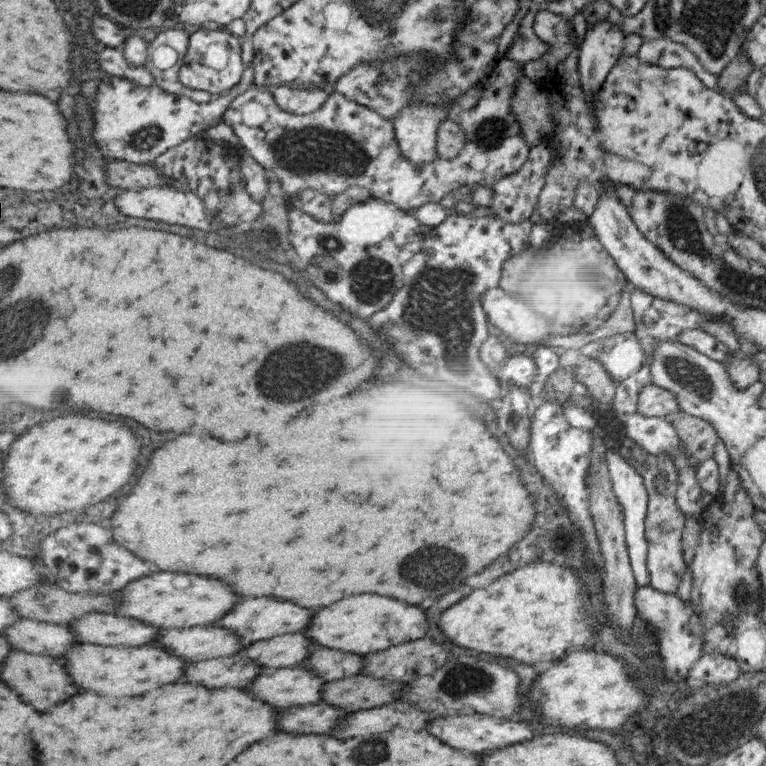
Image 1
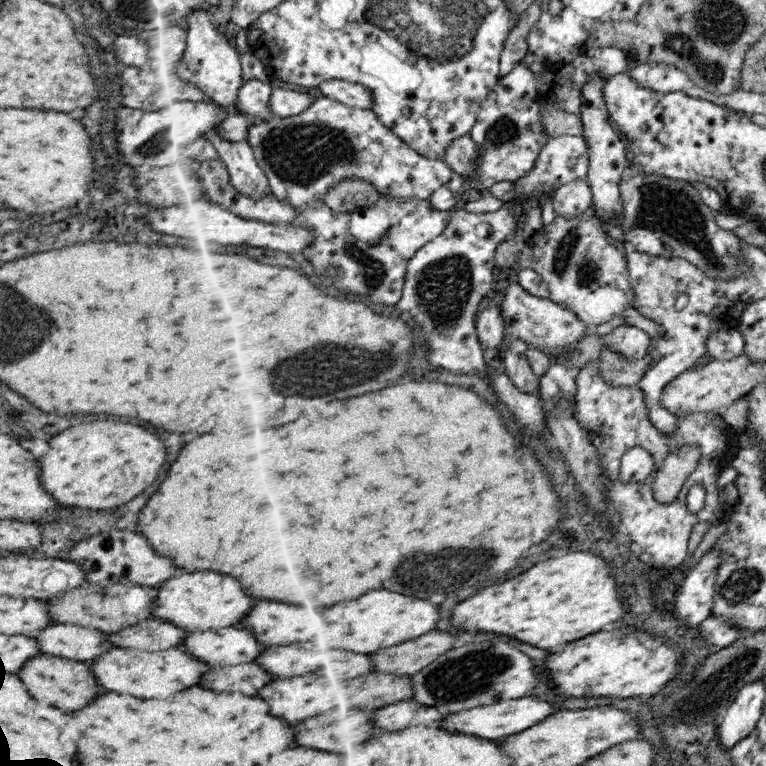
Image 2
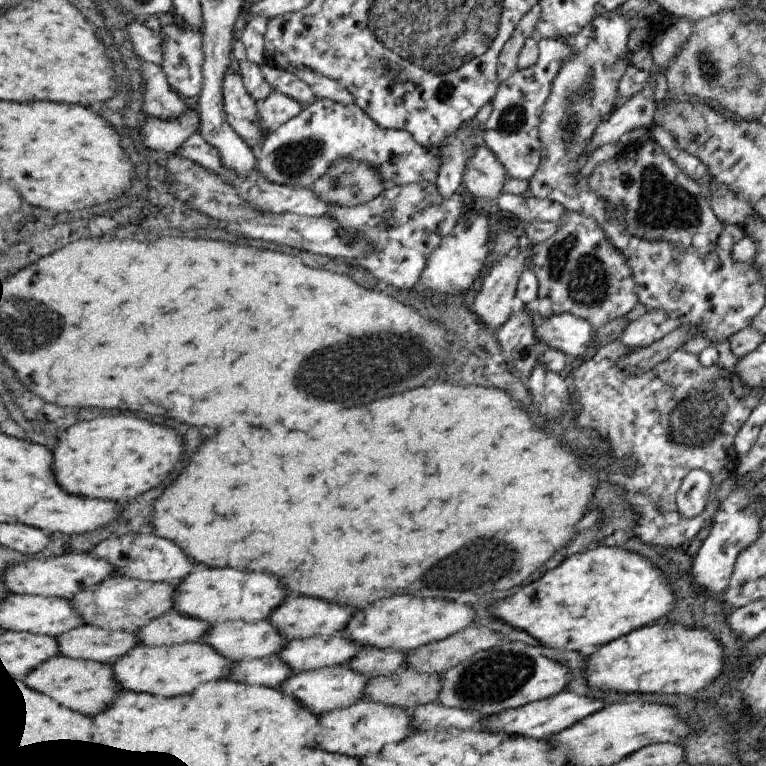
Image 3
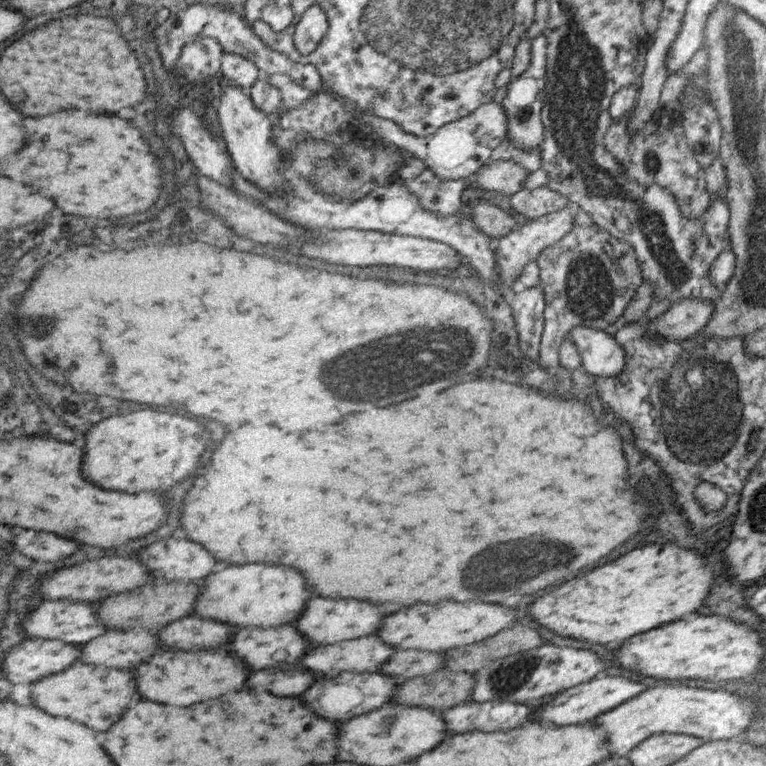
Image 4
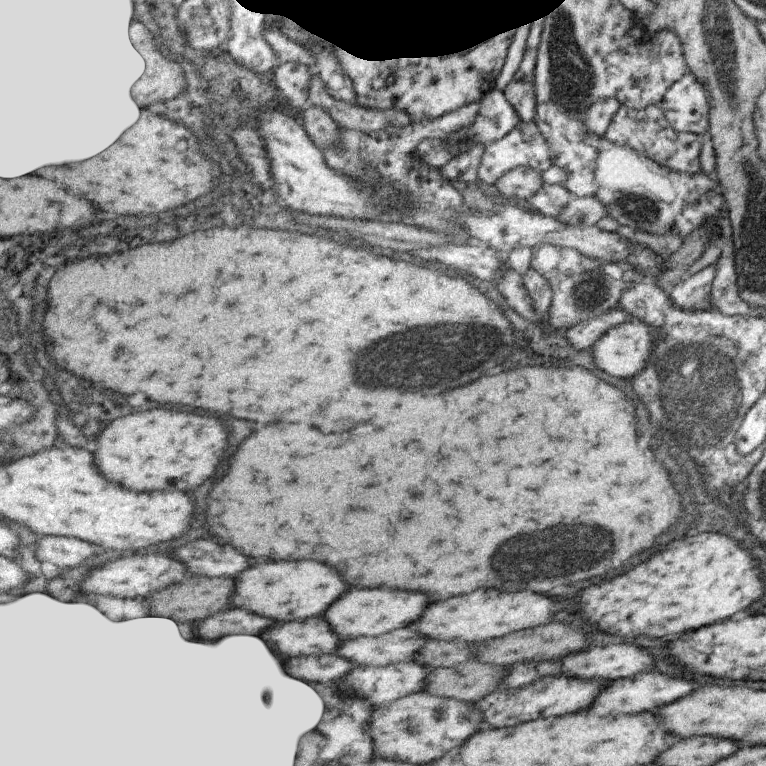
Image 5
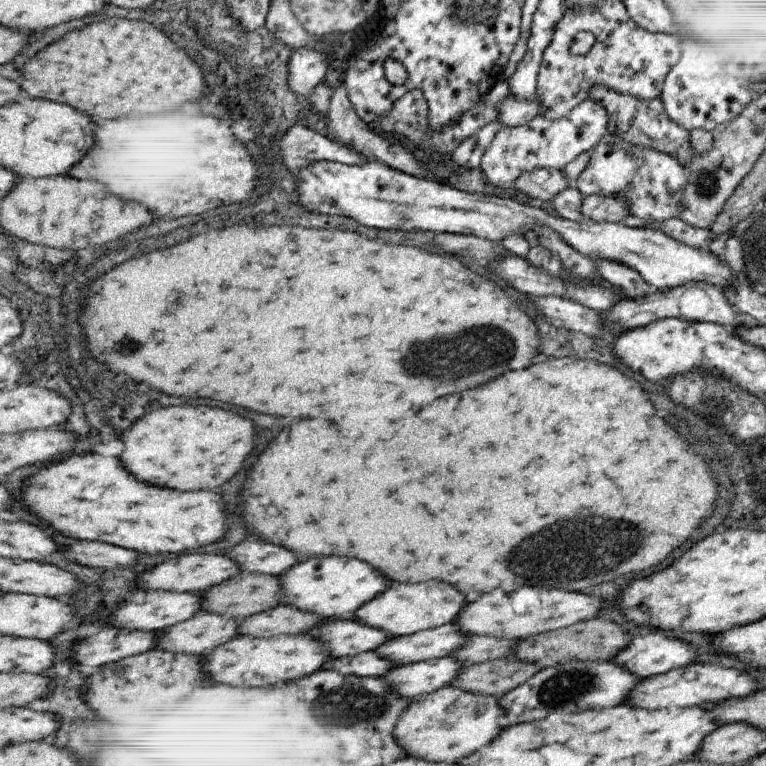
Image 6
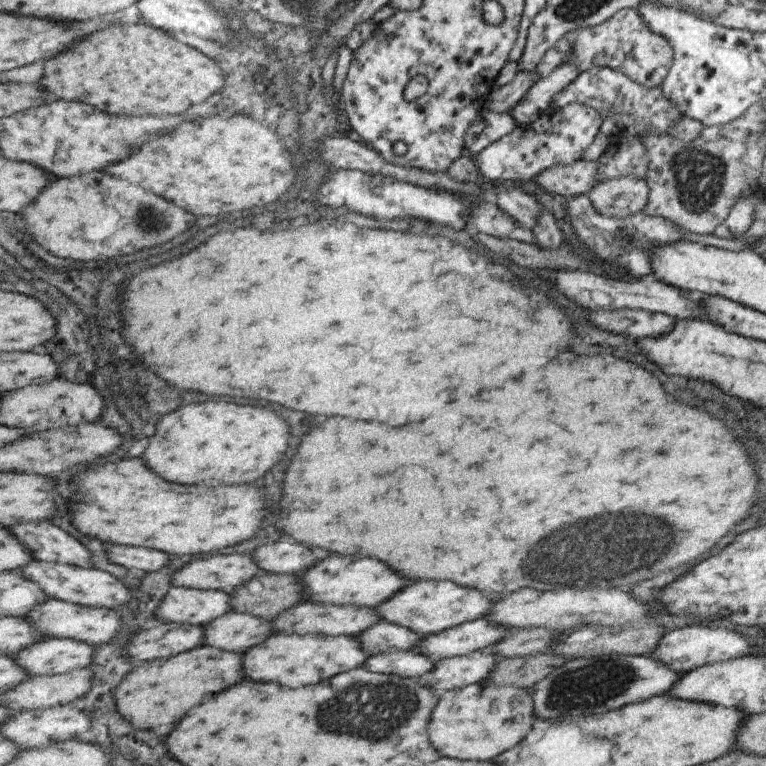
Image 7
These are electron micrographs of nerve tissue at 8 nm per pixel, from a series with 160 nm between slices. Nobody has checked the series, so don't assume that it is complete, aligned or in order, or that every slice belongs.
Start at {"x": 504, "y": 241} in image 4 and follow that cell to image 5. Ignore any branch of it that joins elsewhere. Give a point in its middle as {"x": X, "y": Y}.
{"x": 580, "y": 213}

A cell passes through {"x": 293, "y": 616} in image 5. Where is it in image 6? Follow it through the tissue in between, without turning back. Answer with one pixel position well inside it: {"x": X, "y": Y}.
{"x": 331, "y": 588}

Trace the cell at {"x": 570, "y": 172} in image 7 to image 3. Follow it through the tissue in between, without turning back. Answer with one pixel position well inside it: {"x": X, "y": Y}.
{"x": 485, "y": 176}

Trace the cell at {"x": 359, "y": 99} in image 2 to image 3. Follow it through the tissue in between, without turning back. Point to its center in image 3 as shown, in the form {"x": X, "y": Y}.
{"x": 325, "y": 89}

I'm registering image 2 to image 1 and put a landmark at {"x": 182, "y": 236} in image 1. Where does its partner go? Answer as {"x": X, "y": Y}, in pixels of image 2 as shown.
{"x": 184, "y": 252}

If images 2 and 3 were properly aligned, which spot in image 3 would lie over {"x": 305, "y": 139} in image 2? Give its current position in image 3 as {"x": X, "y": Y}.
{"x": 306, "y": 142}

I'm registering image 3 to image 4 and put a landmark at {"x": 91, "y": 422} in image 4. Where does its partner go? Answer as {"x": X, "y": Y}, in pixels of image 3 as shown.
{"x": 82, "y": 425}

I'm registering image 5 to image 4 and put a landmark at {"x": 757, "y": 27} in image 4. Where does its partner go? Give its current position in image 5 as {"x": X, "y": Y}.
{"x": 745, "y": 39}

